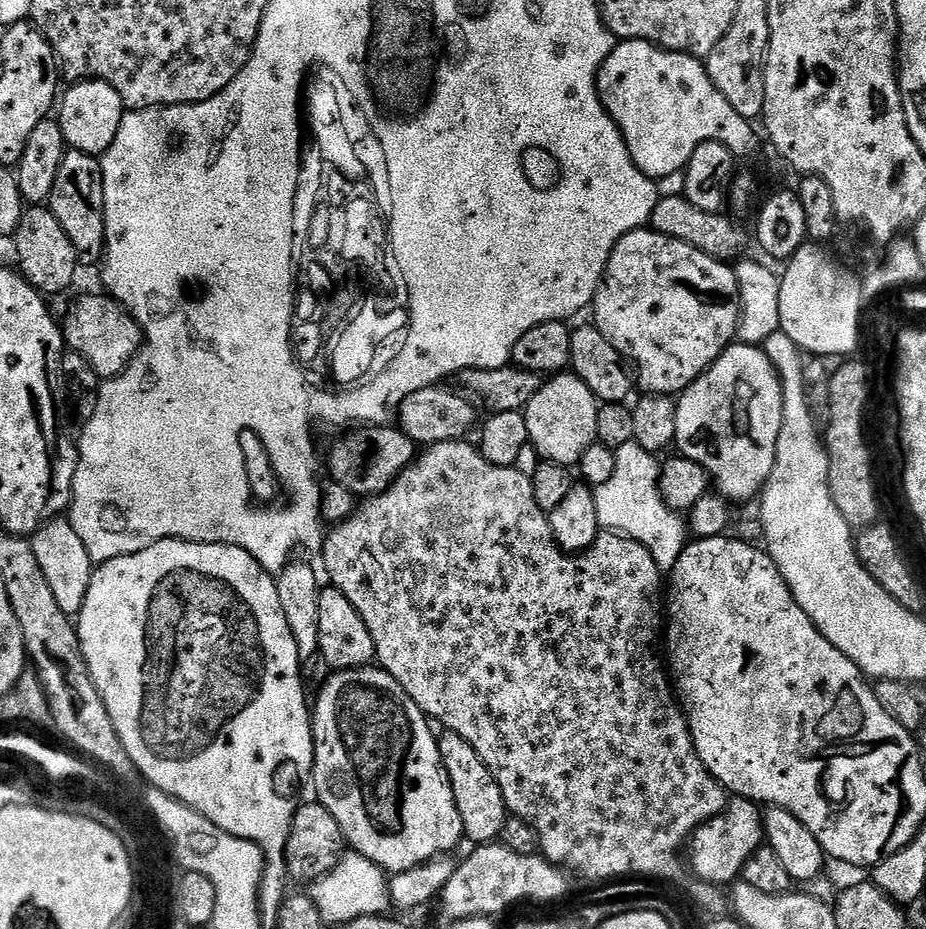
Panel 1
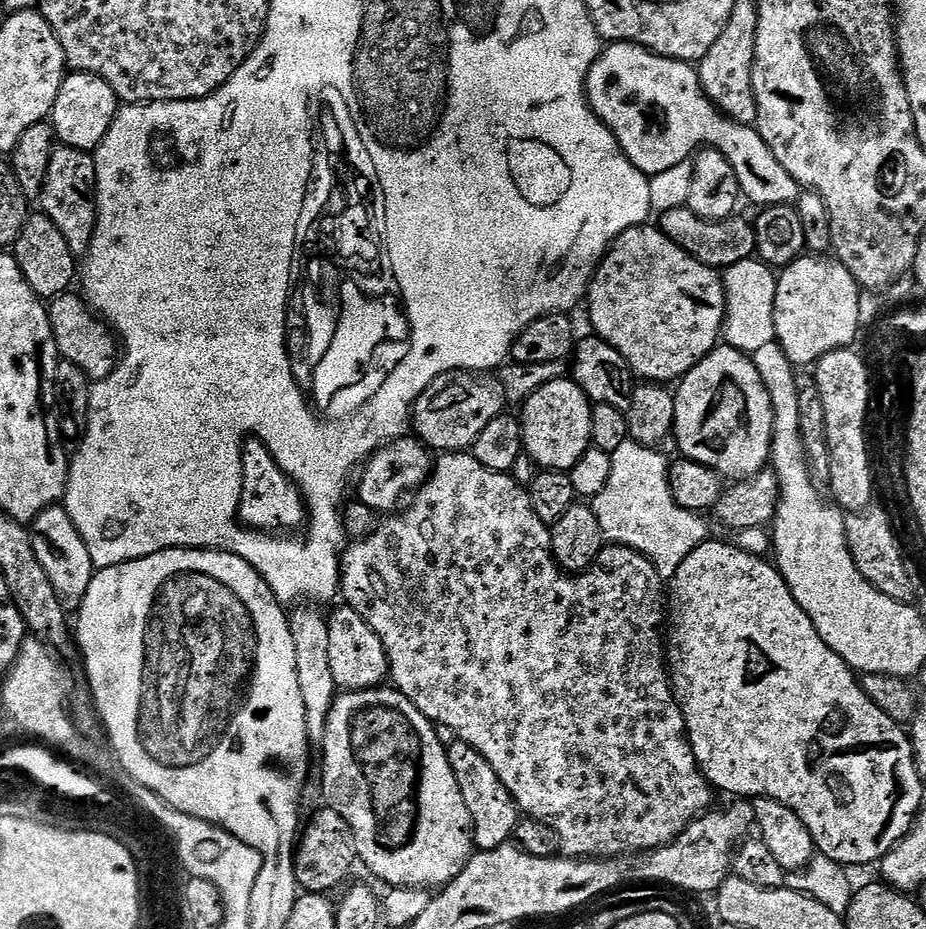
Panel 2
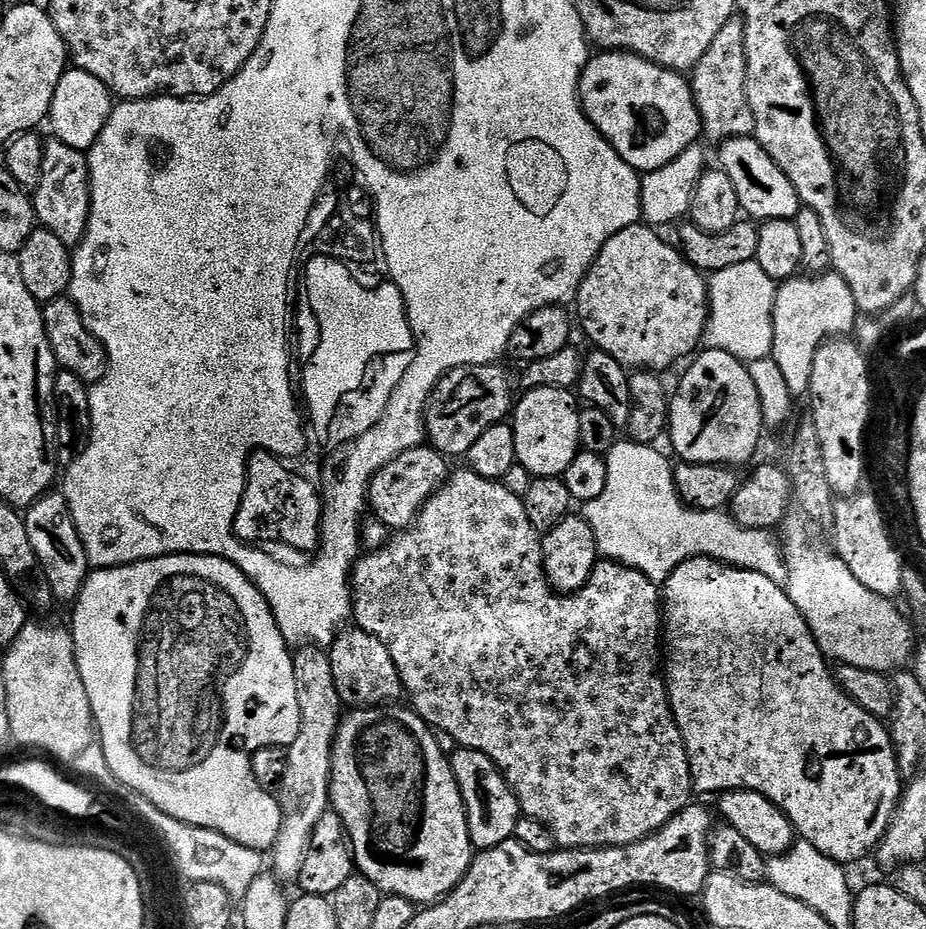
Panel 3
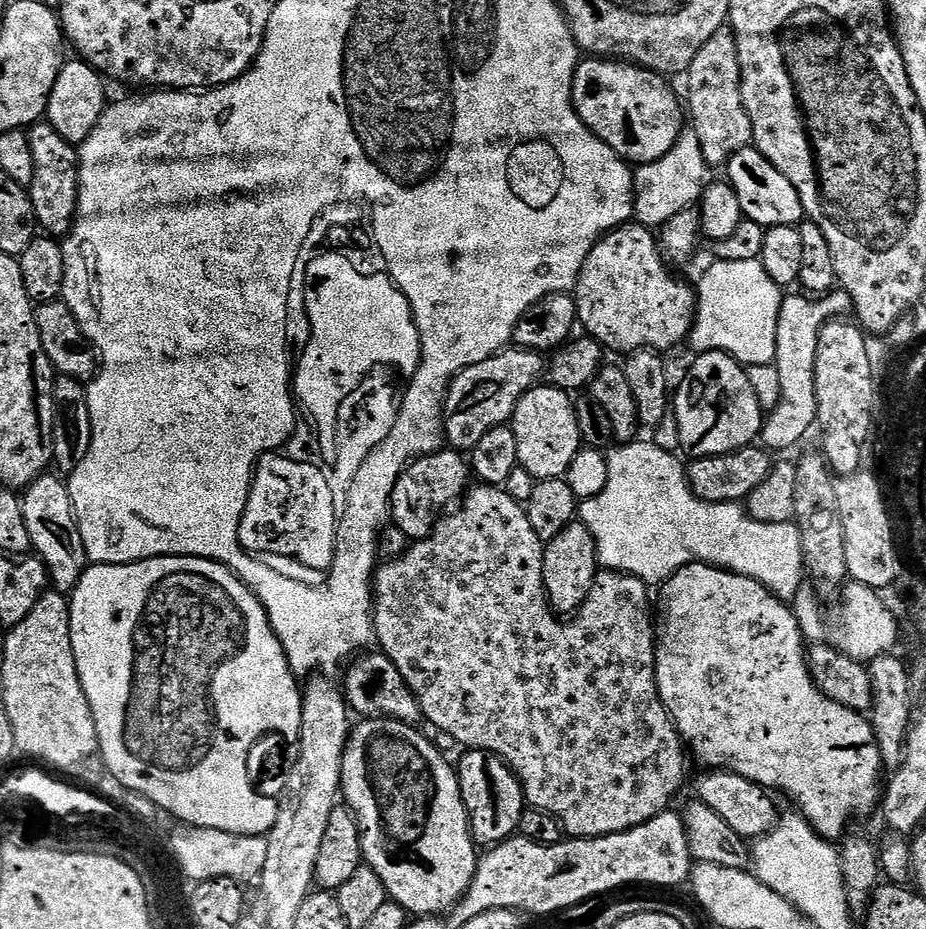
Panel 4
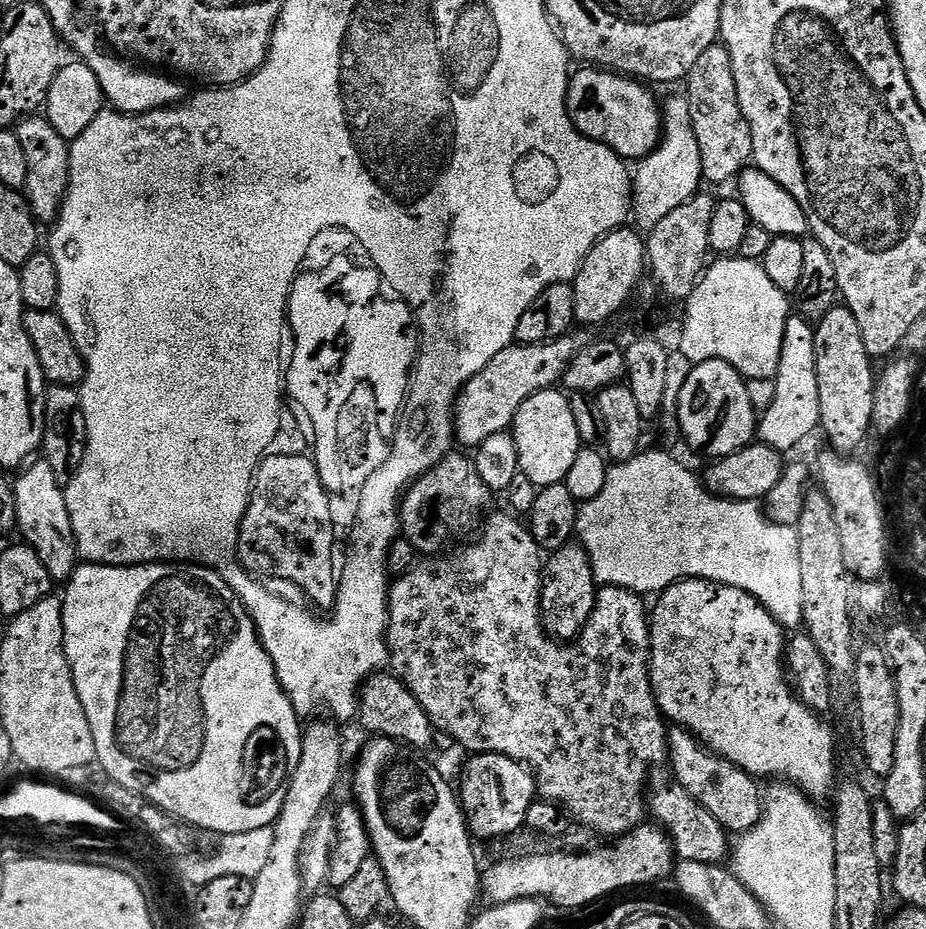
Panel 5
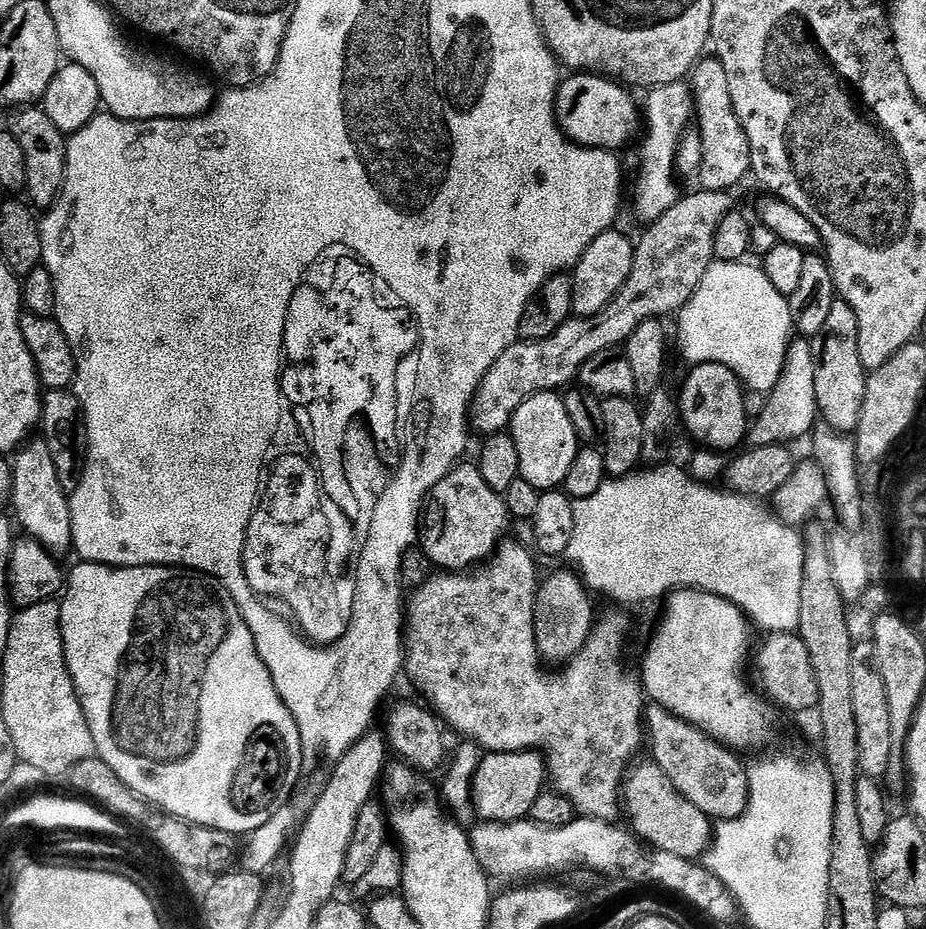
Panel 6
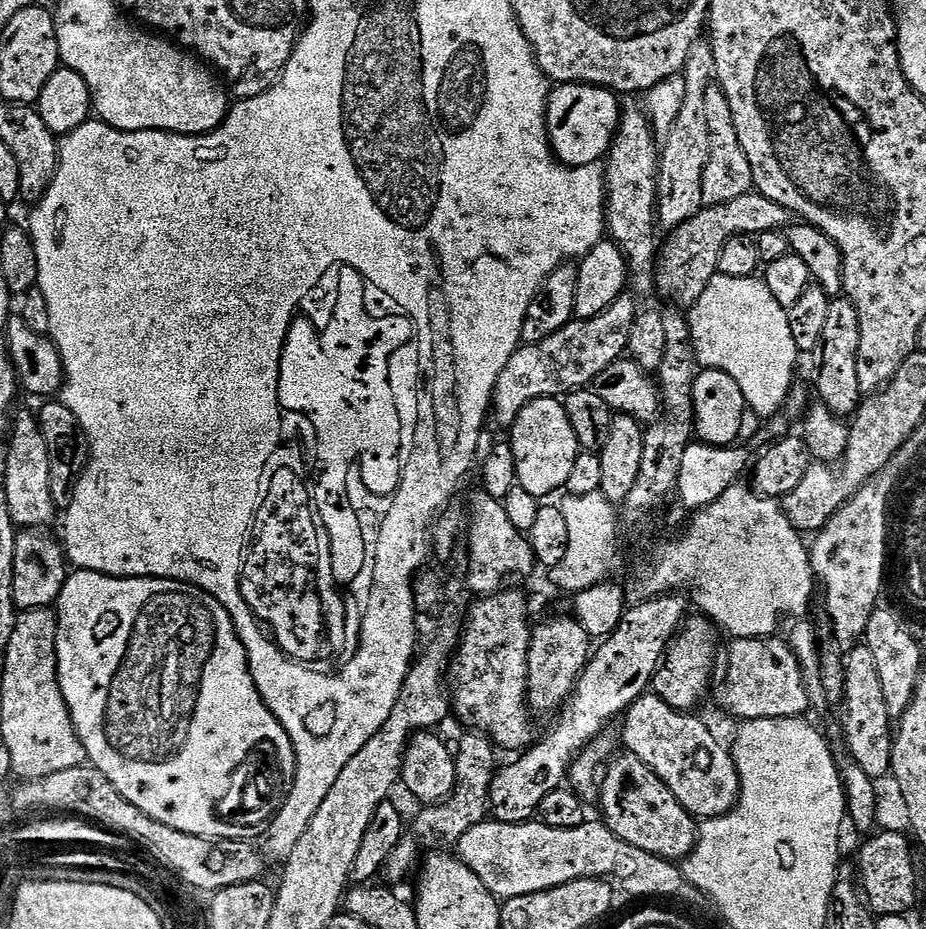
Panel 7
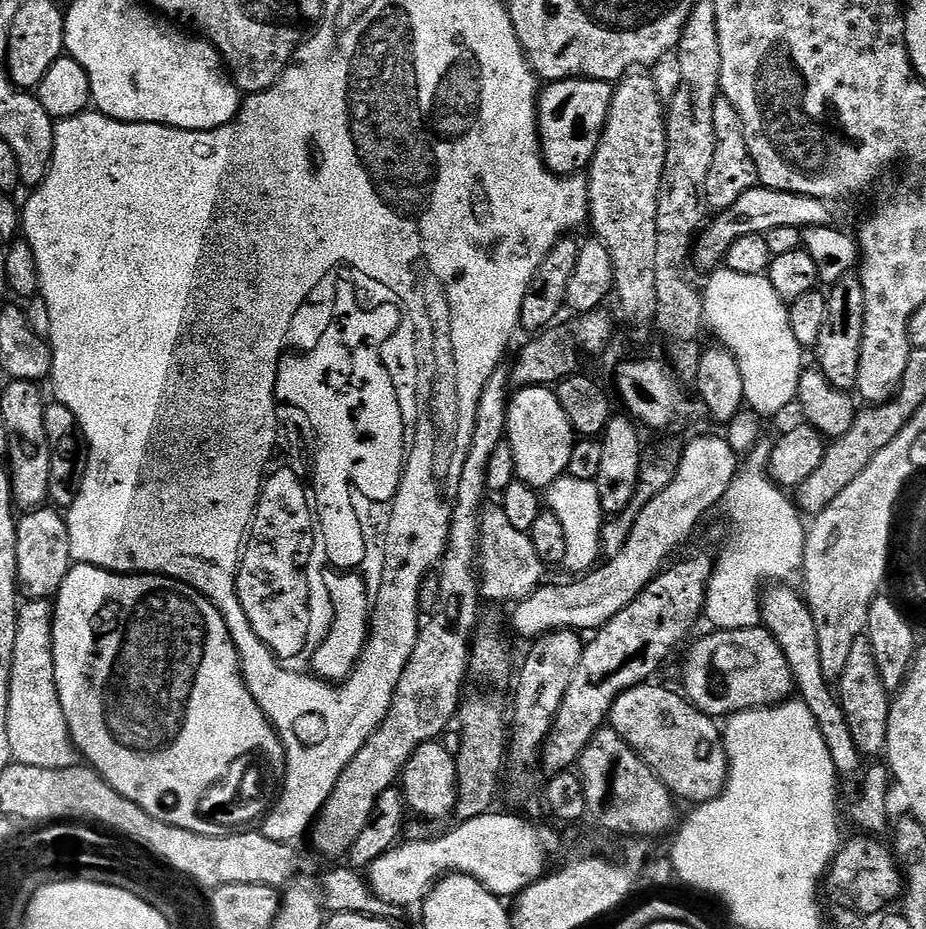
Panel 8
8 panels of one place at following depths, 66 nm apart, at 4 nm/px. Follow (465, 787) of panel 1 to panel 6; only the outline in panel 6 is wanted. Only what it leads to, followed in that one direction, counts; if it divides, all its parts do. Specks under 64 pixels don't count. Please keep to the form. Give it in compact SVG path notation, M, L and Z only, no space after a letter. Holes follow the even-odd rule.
M539 751L490 752L481 755L480 765L473 776L471 807L476 808L481 821L489 824L512 824L515 820L531 817L534 801L546 788L546 760Z

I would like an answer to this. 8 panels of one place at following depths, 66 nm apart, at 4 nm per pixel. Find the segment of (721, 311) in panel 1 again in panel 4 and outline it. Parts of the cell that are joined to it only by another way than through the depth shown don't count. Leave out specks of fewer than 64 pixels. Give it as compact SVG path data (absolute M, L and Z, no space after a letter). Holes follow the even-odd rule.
M629 222L623 228L617 228L615 232L608 233L601 239L600 243L594 246L594 250L588 255L588 261L582 266L580 271L580 281L577 282L574 289L574 299L576 302L576 314L578 324L581 329L585 328L587 335L593 340L597 340L609 353L624 352L631 354L634 352L643 352L651 350L657 354L667 353L667 348L676 348L680 343L689 339L692 331L692 324L696 321L696 298L697 293L684 280L675 280L673 269L664 262L664 255L660 253L660 246L657 237L649 229L641 227L636 222Z

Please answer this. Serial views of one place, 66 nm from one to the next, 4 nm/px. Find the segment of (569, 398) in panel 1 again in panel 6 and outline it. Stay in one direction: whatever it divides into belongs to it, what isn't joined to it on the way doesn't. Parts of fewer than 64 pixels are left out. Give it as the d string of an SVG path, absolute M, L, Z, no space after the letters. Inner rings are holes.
M539 392L526 398L512 416L510 435L518 448L519 479L530 482L530 486L538 490L559 489L582 447L576 437L574 422L570 422L564 401L556 392Z

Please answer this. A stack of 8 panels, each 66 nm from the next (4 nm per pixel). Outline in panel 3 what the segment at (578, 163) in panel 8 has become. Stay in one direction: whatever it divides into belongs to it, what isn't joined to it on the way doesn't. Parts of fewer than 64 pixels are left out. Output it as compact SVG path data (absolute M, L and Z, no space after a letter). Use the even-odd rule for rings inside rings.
M604 50L596 55L589 59L584 73L580 75L580 104L590 123L606 137L610 146L614 146L616 153L631 168L641 174L656 171L701 139L702 125L692 85L681 73L663 68L645 56L636 56L632 52Z

